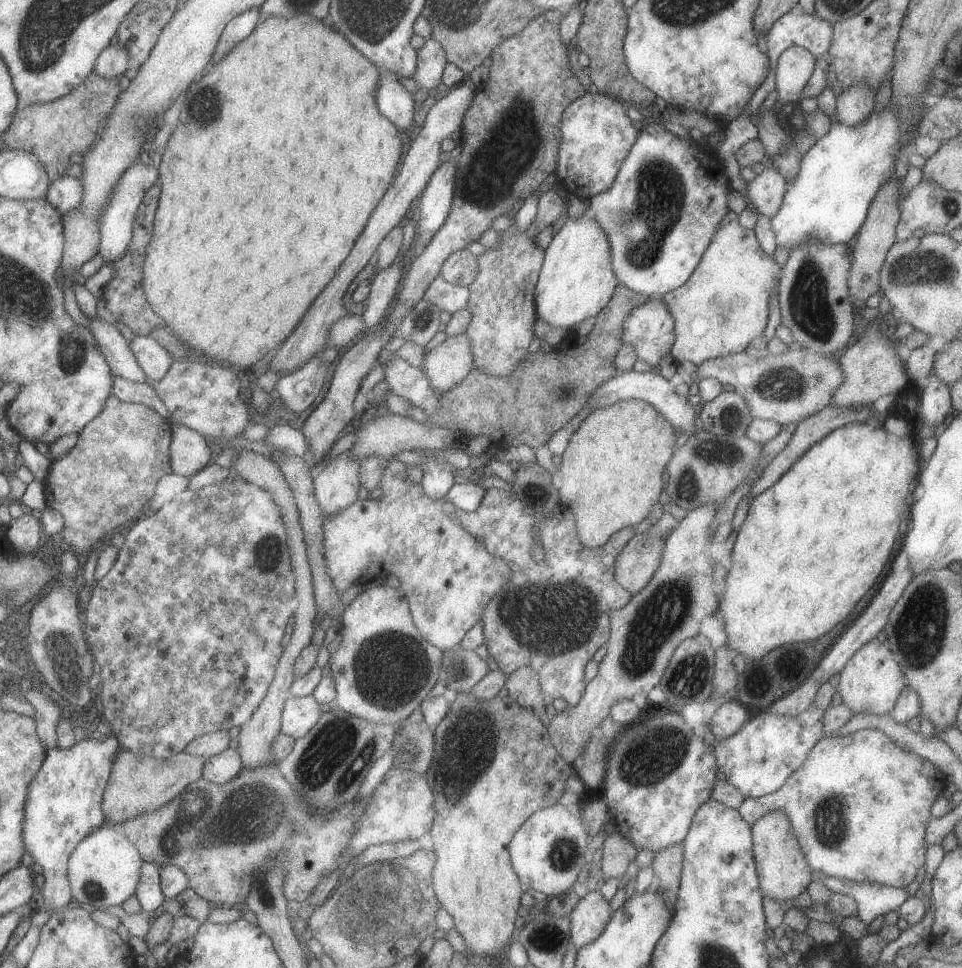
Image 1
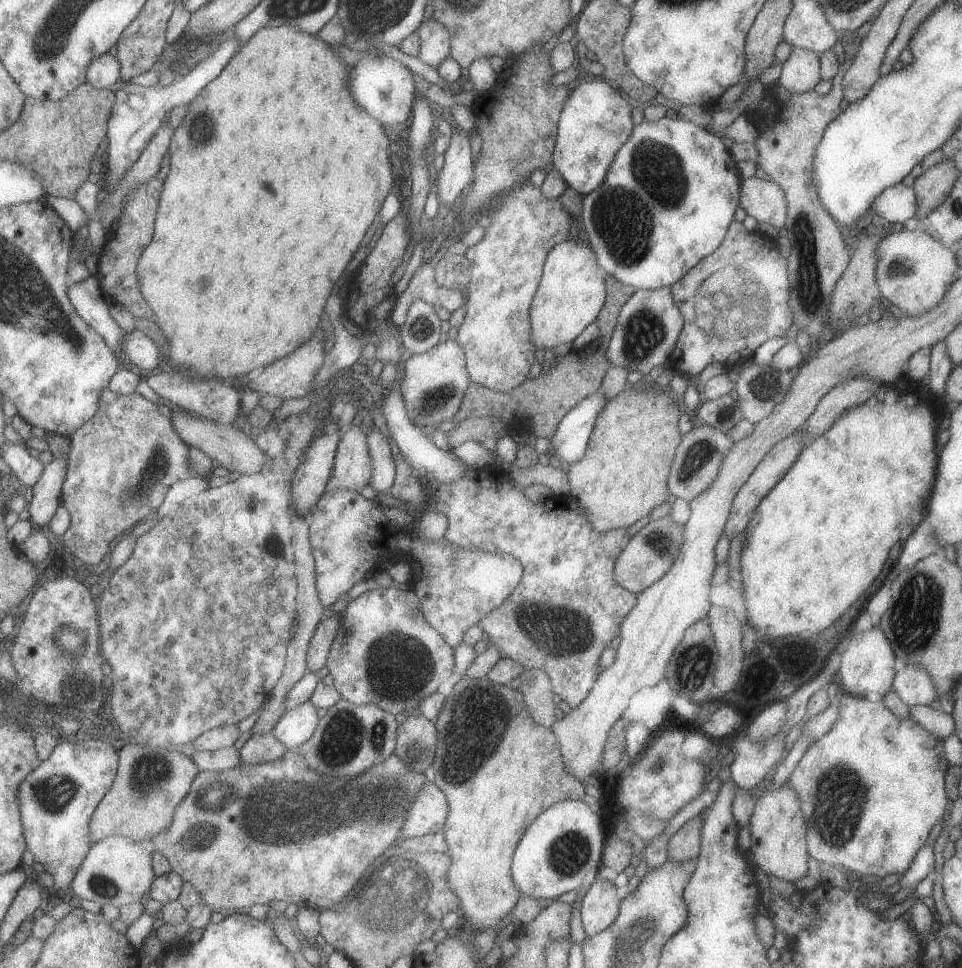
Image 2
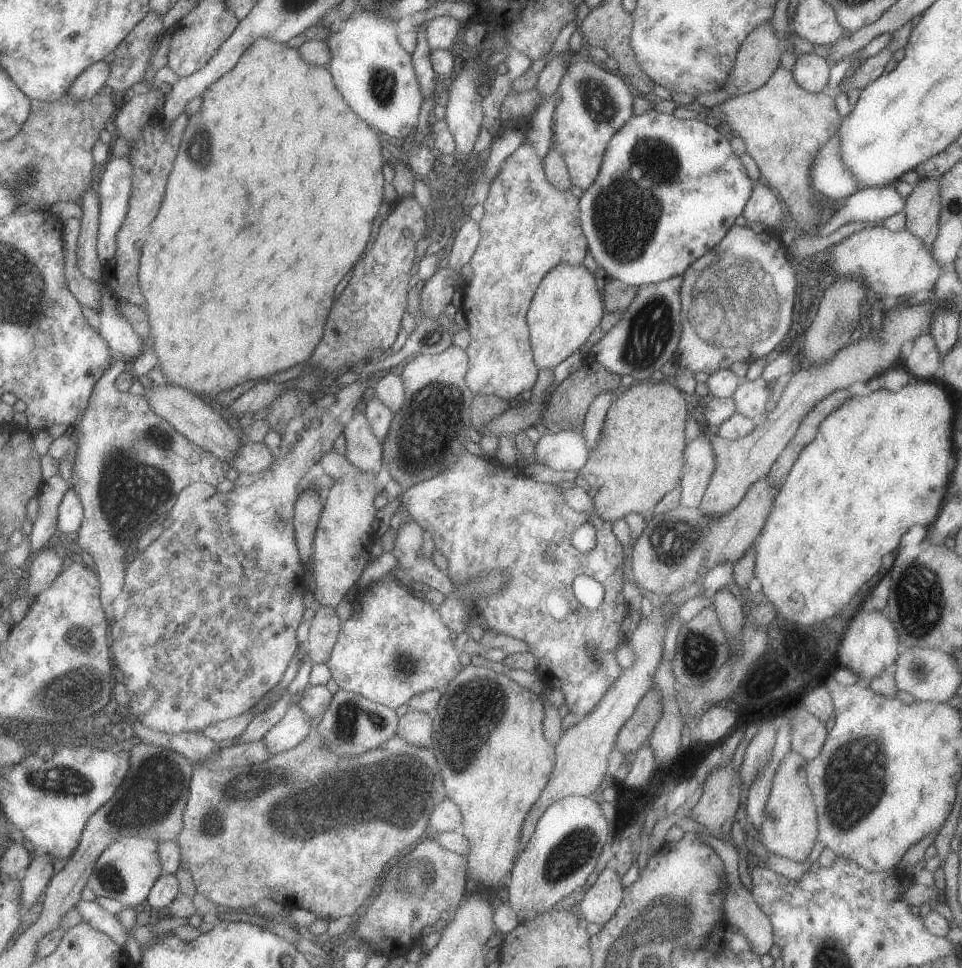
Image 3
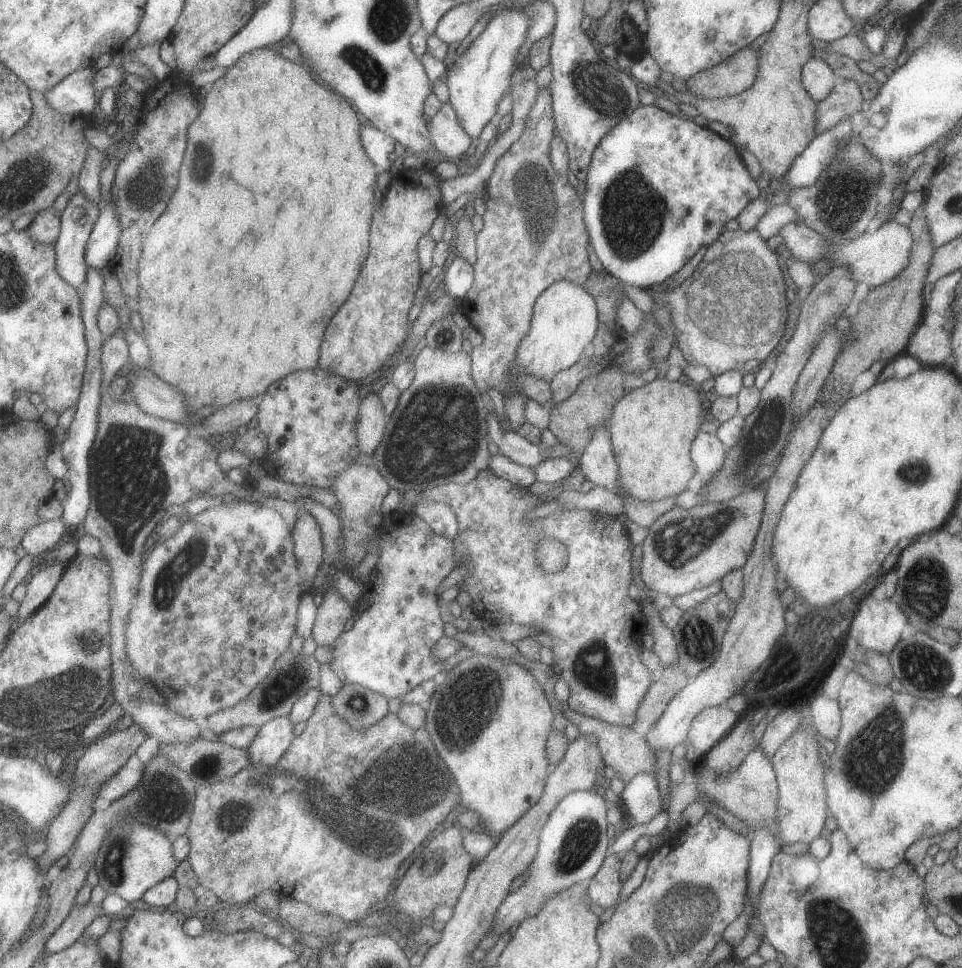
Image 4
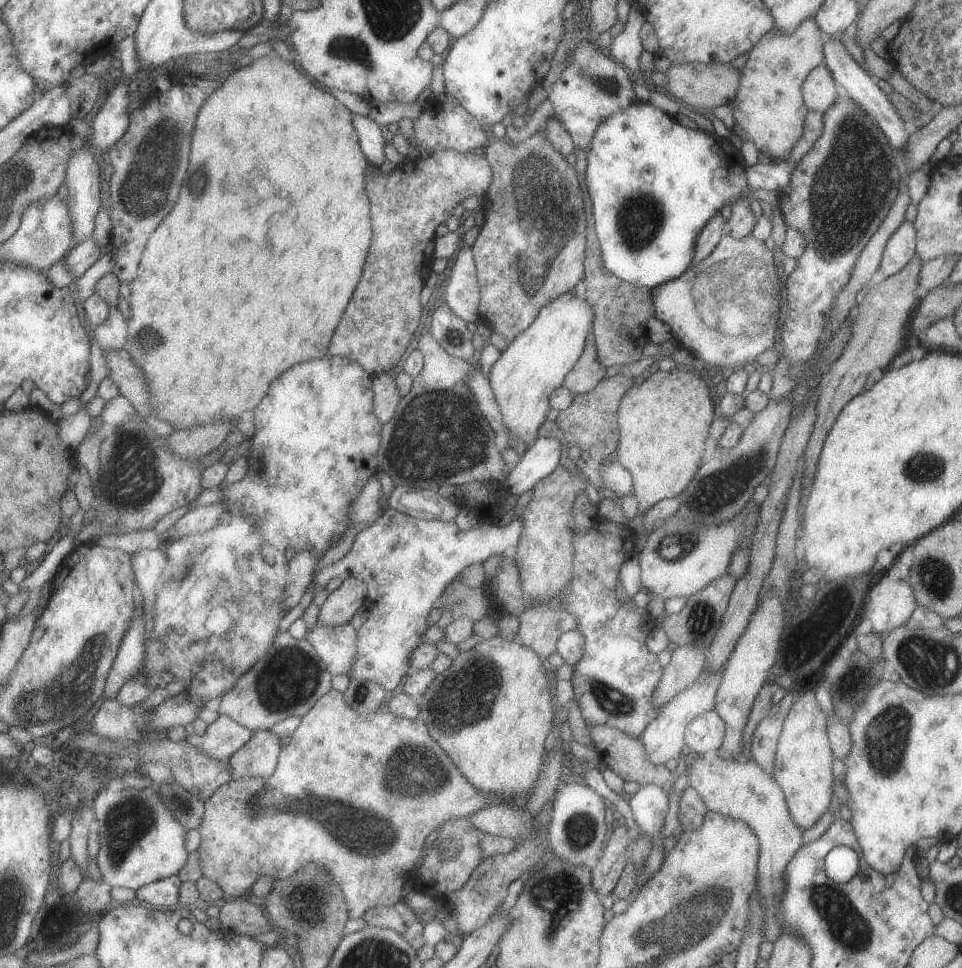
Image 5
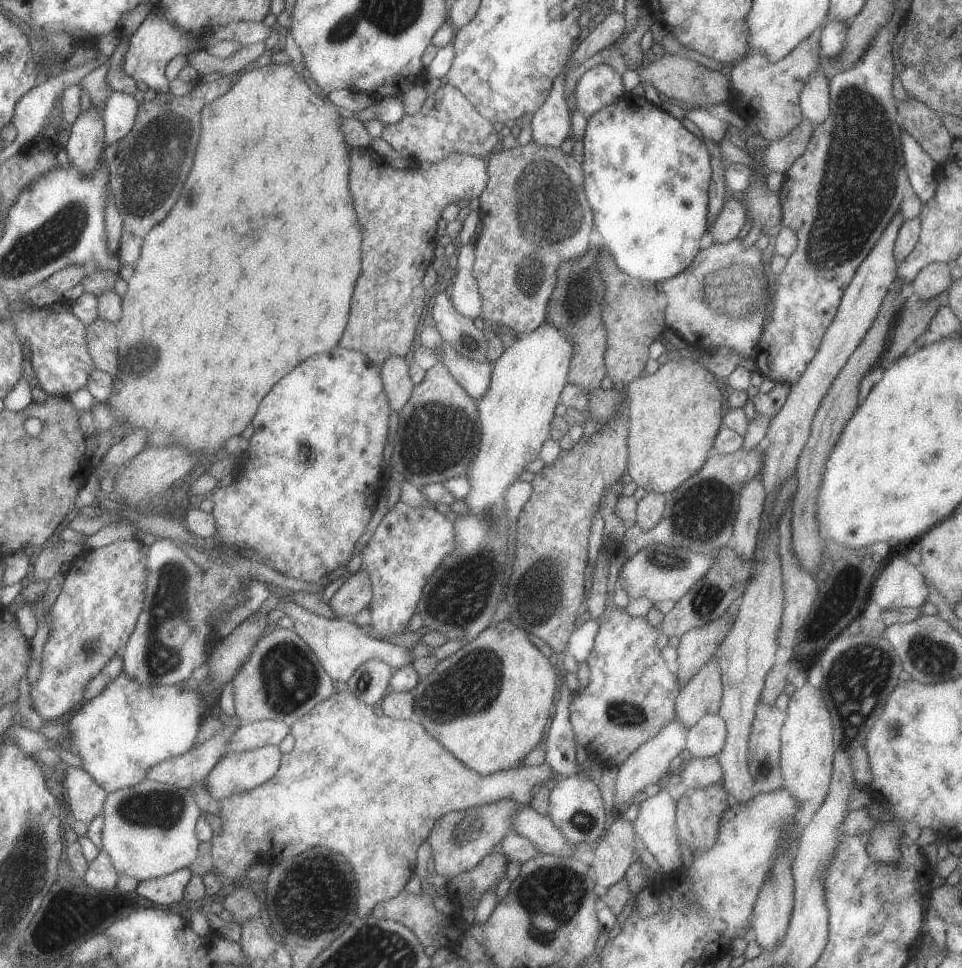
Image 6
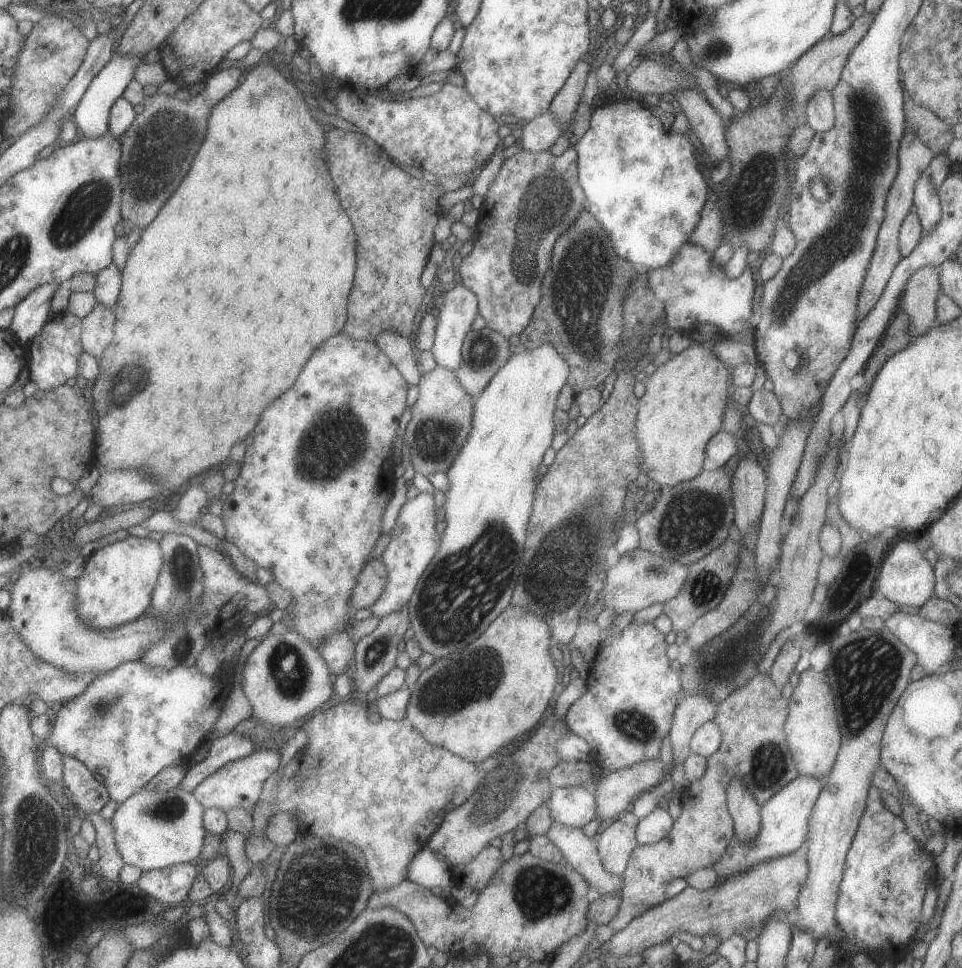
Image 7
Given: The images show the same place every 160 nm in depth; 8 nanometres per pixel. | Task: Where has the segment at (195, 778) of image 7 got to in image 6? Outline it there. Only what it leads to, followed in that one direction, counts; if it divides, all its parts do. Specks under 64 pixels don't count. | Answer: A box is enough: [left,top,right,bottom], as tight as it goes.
[229,721,293,753]

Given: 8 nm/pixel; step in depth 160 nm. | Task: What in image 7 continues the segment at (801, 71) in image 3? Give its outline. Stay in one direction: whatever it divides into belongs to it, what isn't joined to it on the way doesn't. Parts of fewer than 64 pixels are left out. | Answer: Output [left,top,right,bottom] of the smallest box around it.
[805,89,835,134]

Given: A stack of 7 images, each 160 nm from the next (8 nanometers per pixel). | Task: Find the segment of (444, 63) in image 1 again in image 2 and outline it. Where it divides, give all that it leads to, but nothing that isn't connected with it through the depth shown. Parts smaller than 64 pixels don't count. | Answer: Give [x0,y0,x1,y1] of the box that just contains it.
[419,16,454,69]

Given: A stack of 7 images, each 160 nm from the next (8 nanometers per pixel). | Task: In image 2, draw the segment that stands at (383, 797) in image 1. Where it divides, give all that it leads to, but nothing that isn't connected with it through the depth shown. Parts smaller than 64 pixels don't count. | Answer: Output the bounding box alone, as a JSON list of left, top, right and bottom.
[404,779,450,838]

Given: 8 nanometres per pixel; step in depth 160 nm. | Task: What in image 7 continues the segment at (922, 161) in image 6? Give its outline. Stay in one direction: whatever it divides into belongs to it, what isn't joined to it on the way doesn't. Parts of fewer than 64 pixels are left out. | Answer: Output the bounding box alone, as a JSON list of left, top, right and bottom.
[914,172,942,236]

